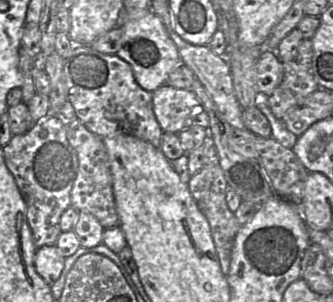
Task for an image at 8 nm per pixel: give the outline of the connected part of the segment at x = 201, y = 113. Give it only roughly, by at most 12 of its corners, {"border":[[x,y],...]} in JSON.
{"border":[[167,84],[152,92],[166,133],[209,128],[196,94]]}

